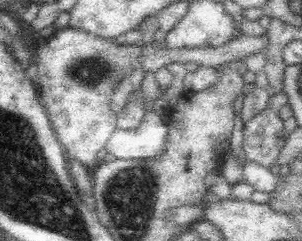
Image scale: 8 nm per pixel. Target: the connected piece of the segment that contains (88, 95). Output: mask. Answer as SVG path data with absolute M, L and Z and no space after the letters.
M72 26L58 29L45 45L36 49L39 99L66 157L82 162L91 170L100 164L97 155L117 128L117 114L109 108L109 95L122 76L132 68L141 67L140 54L140 42L119 45L114 38L97 37Z

